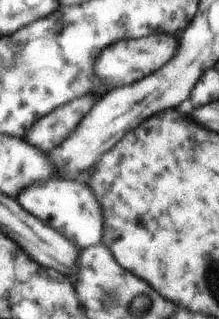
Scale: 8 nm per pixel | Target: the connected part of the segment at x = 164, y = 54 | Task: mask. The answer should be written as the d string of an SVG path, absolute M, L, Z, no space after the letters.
M150 35L144 39L128 39L128 41L120 41L120 43L112 43L112 47L104 49L100 59L96 59L94 71L96 75L110 87L124 87L130 85L146 75L150 75L152 71L160 69L162 65L168 63L168 59L176 53L176 45L178 41L170 35Z

